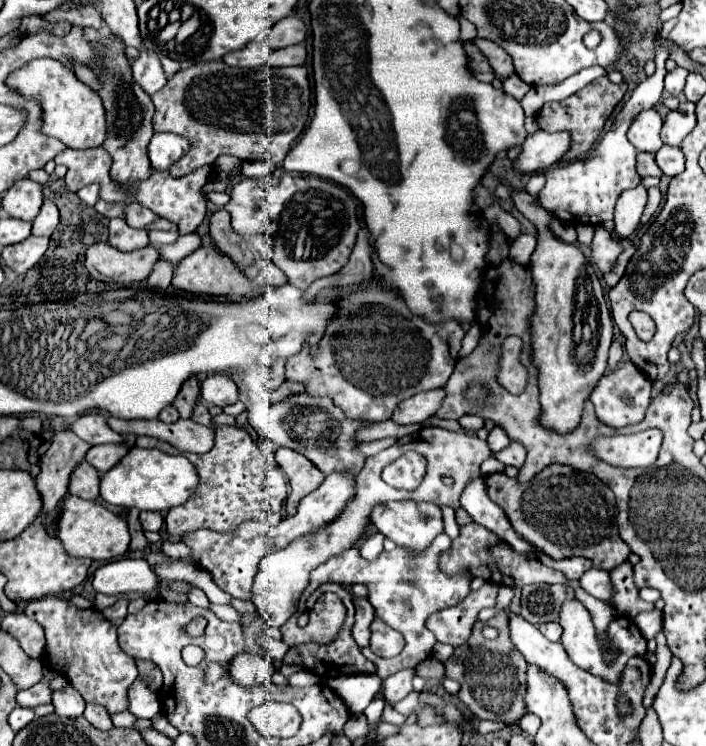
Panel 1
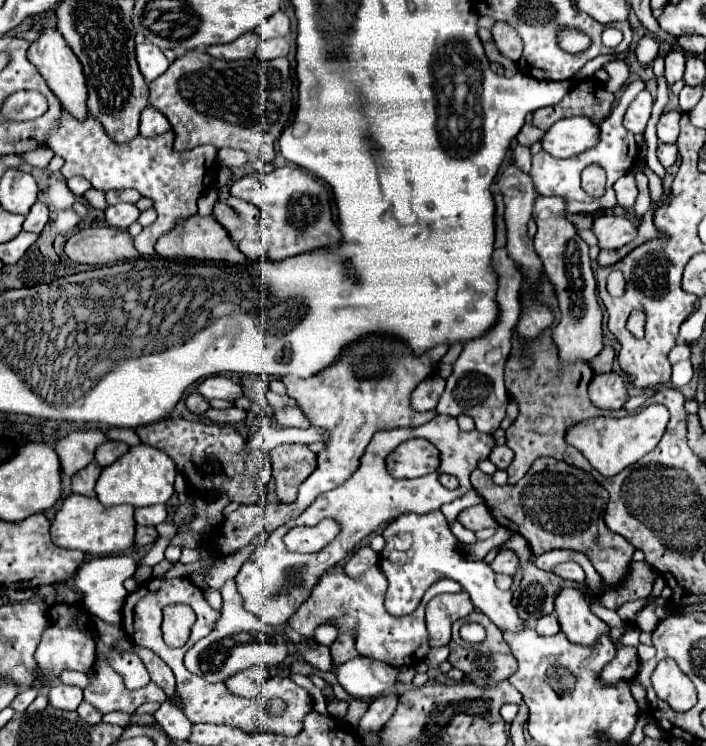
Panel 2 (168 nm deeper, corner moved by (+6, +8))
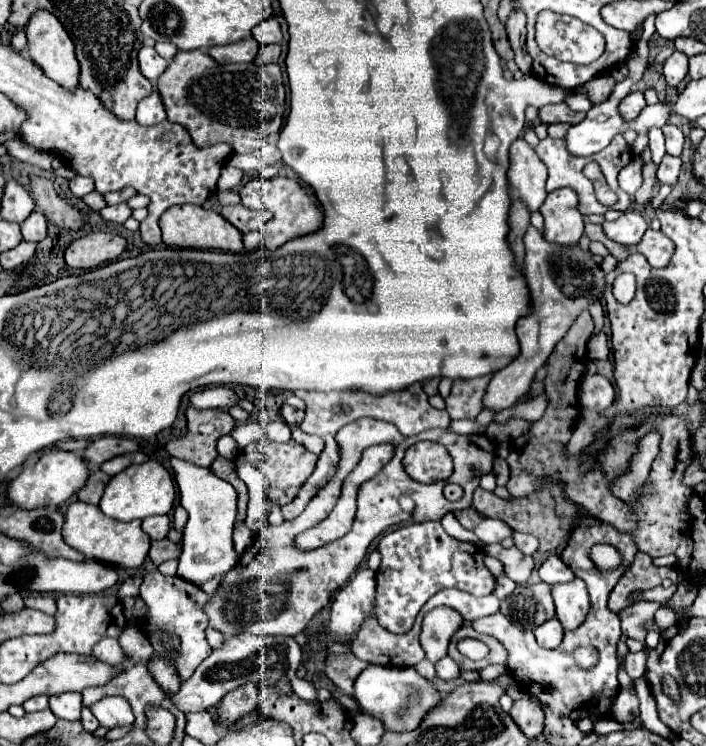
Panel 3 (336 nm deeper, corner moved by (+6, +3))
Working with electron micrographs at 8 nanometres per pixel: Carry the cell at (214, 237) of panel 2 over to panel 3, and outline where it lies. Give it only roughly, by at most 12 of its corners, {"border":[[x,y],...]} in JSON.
{"border":[[173,206],[159,220],[167,248],[241,252],[219,212]]}

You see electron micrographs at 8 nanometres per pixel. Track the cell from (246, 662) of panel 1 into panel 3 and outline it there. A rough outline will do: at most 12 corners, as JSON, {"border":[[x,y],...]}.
{"border":[[259,684],[231,690],[219,706],[221,730],[257,710]]}

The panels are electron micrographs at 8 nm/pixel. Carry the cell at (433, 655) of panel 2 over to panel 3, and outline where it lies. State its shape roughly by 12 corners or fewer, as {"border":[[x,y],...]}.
{"border":[[449,656],[435,664],[437,676],[455,680],[459,666]]}

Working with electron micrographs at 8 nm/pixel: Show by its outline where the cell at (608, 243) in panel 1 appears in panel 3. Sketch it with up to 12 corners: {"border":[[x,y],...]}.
{"border":[[625,210],[603,232],[617,244],[635,246],[649,224]]}

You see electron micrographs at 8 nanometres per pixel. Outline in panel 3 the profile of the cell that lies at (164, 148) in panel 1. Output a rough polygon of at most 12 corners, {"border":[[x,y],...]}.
{"border":[[157,92],[137,106],[137,122],[163,122],[165,108]]}

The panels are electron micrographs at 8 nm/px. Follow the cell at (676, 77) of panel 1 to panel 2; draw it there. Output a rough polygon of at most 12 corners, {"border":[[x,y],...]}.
{"border":[[685,53],[665,55],[665,79],[673,85],[683,79]]}

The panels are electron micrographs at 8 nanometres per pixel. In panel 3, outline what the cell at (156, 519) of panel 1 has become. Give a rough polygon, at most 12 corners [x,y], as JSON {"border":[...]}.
{"border":[[149,516],[143,532],[161,540],[171,528],[169,516]]}

